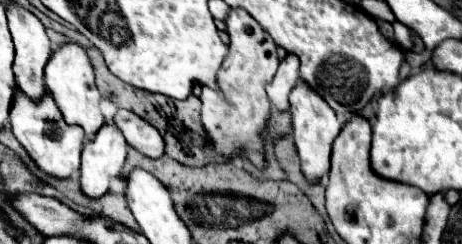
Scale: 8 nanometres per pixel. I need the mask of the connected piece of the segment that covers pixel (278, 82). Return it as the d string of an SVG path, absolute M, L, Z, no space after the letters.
M287 54L285 60L279 64L277 74L273 76L271 84L267 86L269 100L279 108L287 110L289 108L289 92L299 80L299 58L293 54Z

